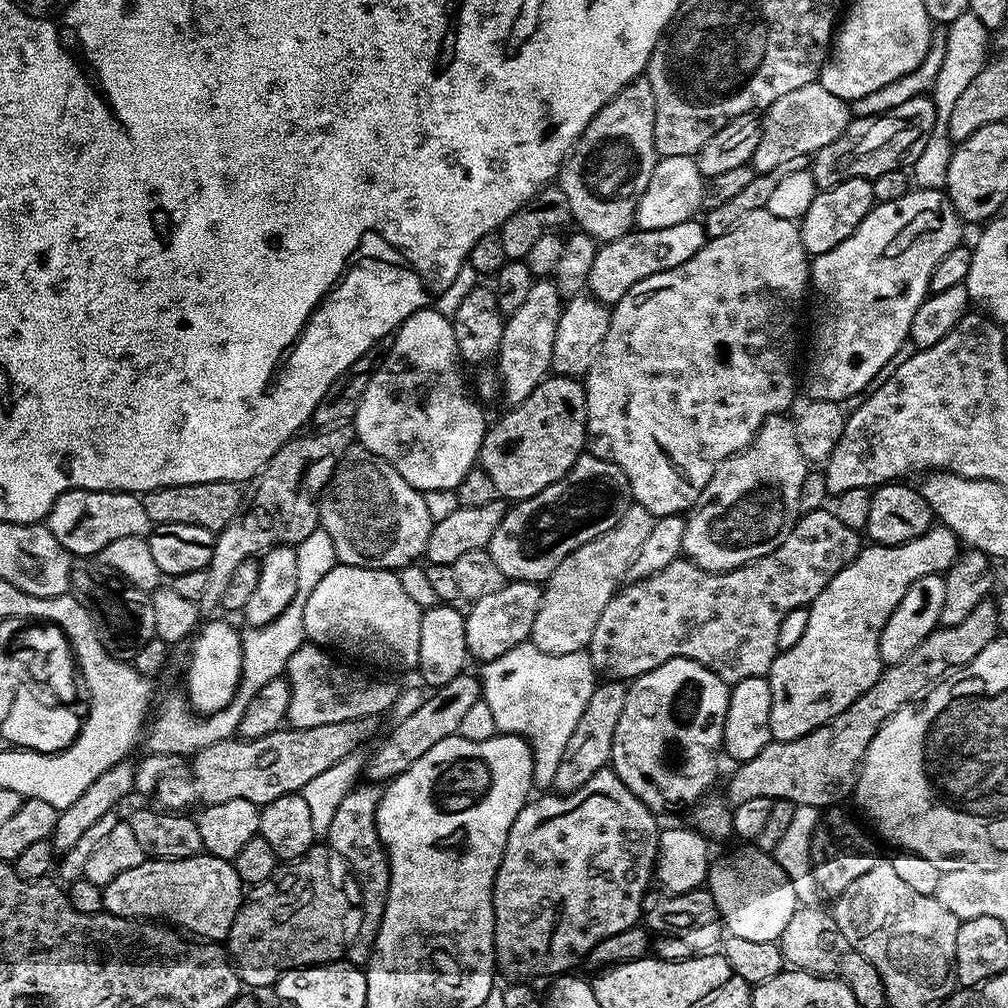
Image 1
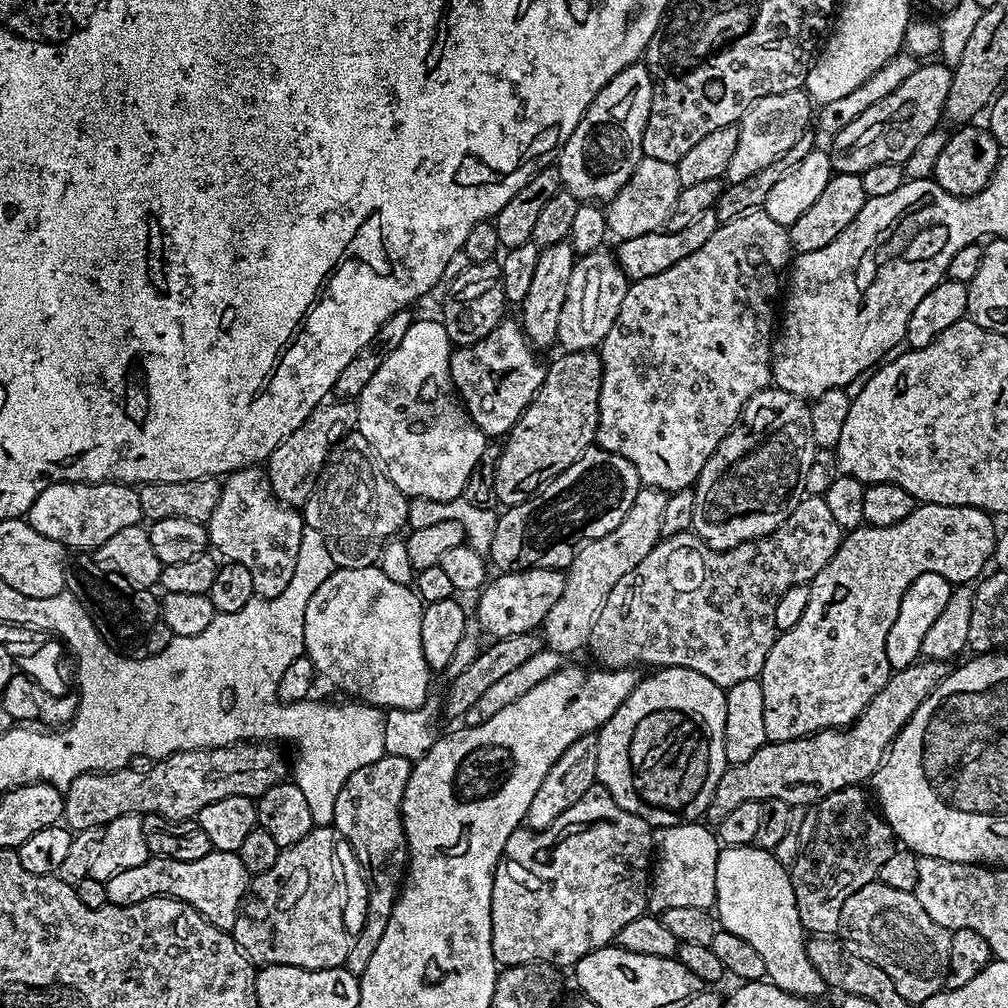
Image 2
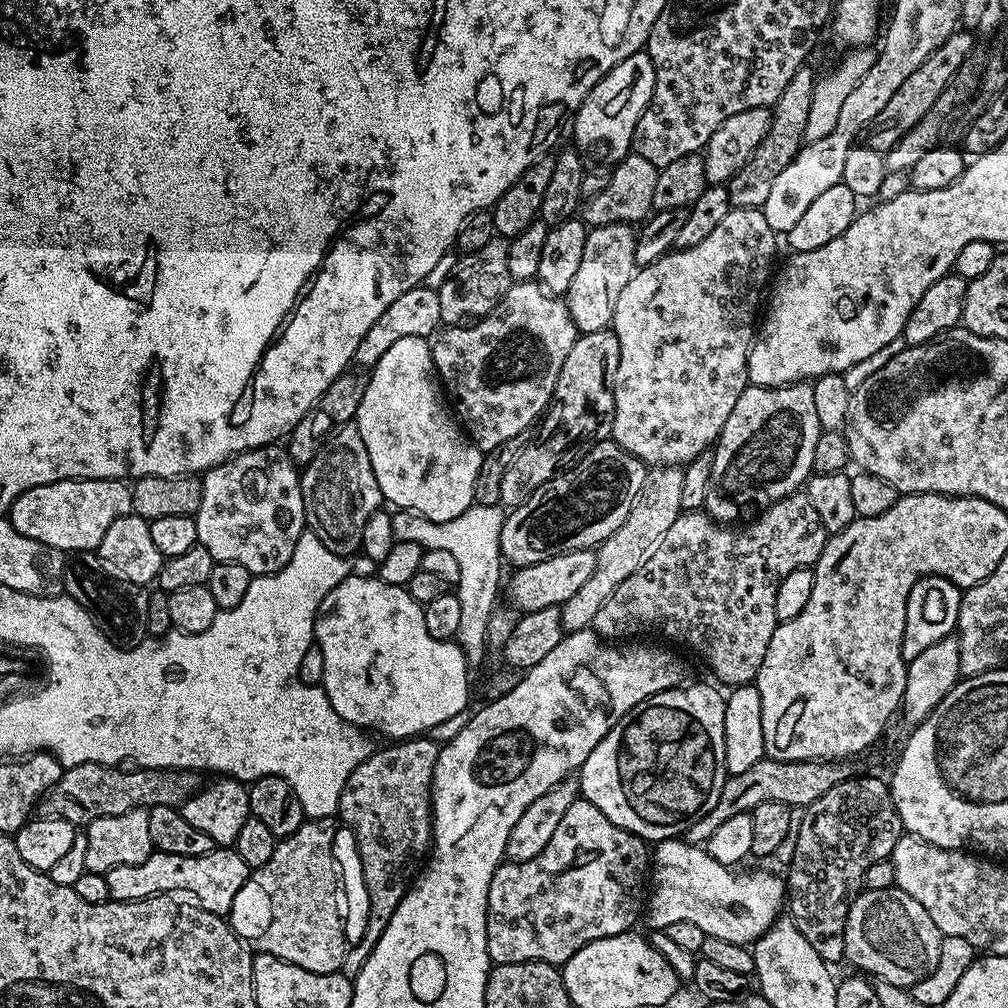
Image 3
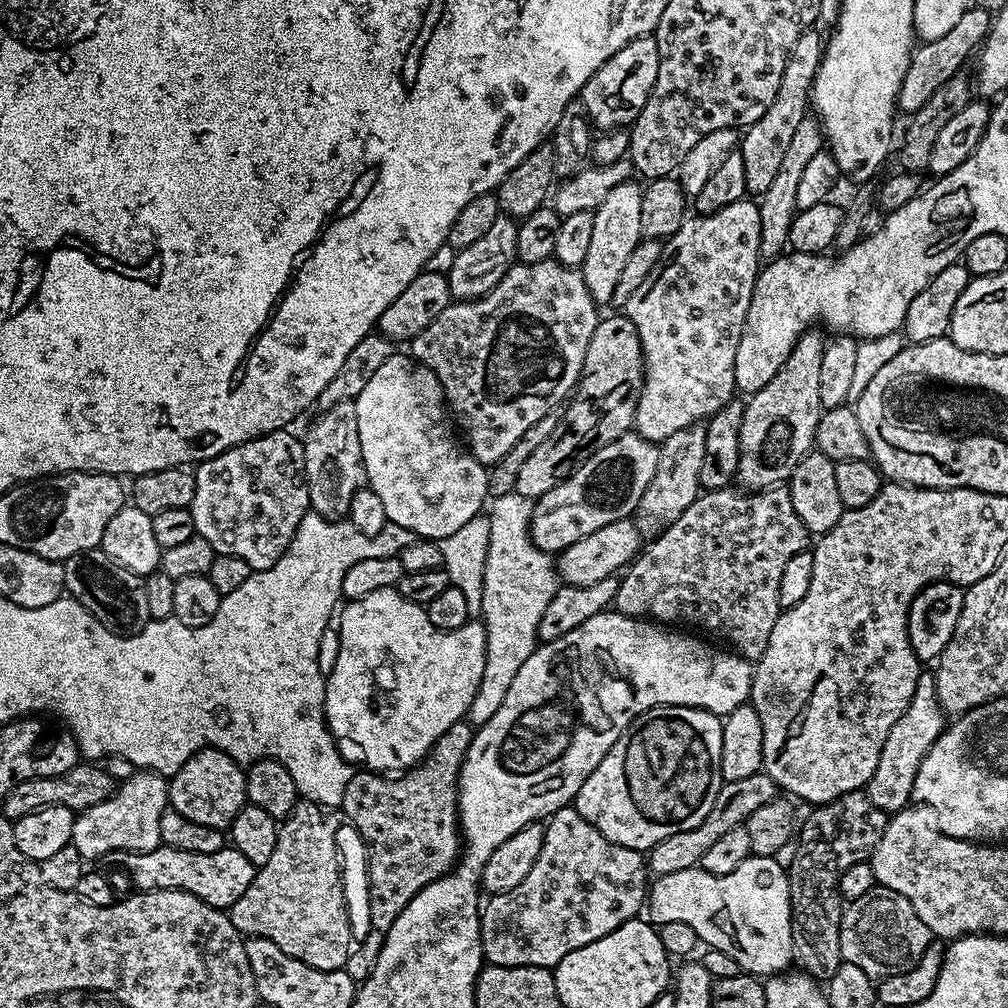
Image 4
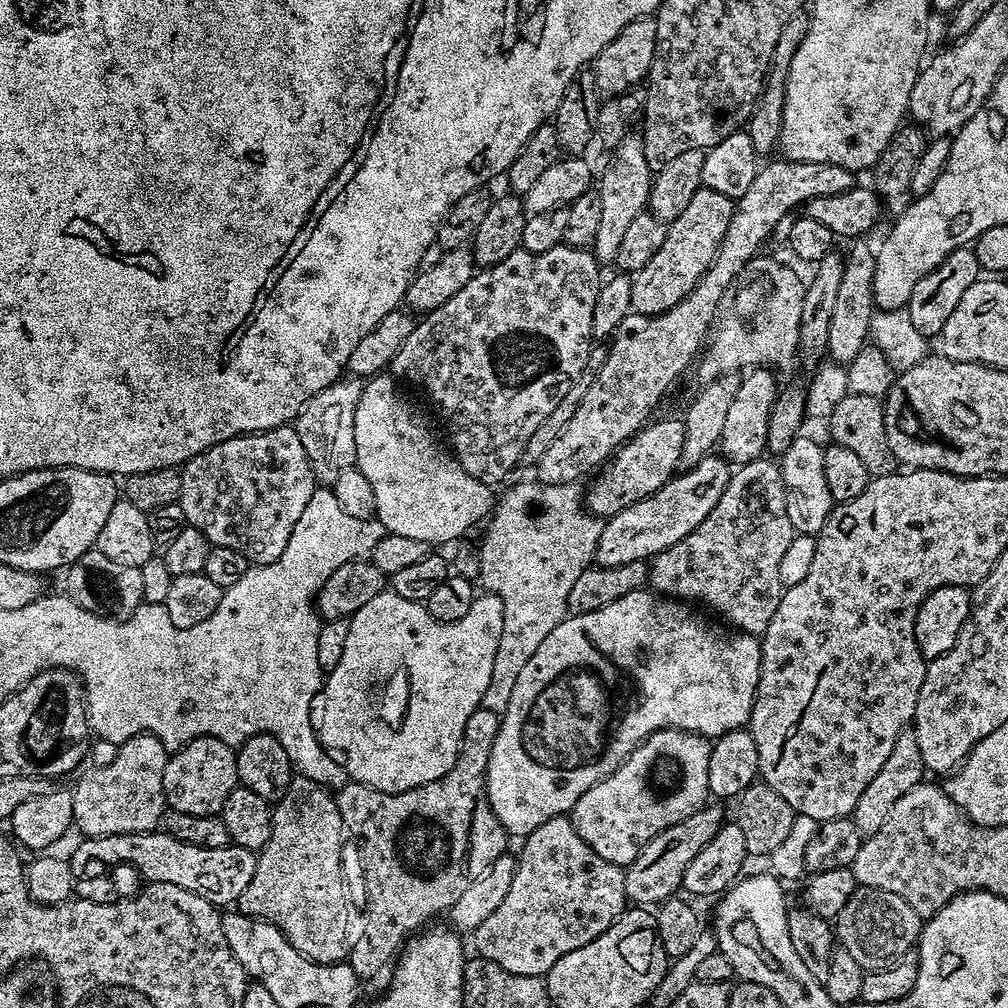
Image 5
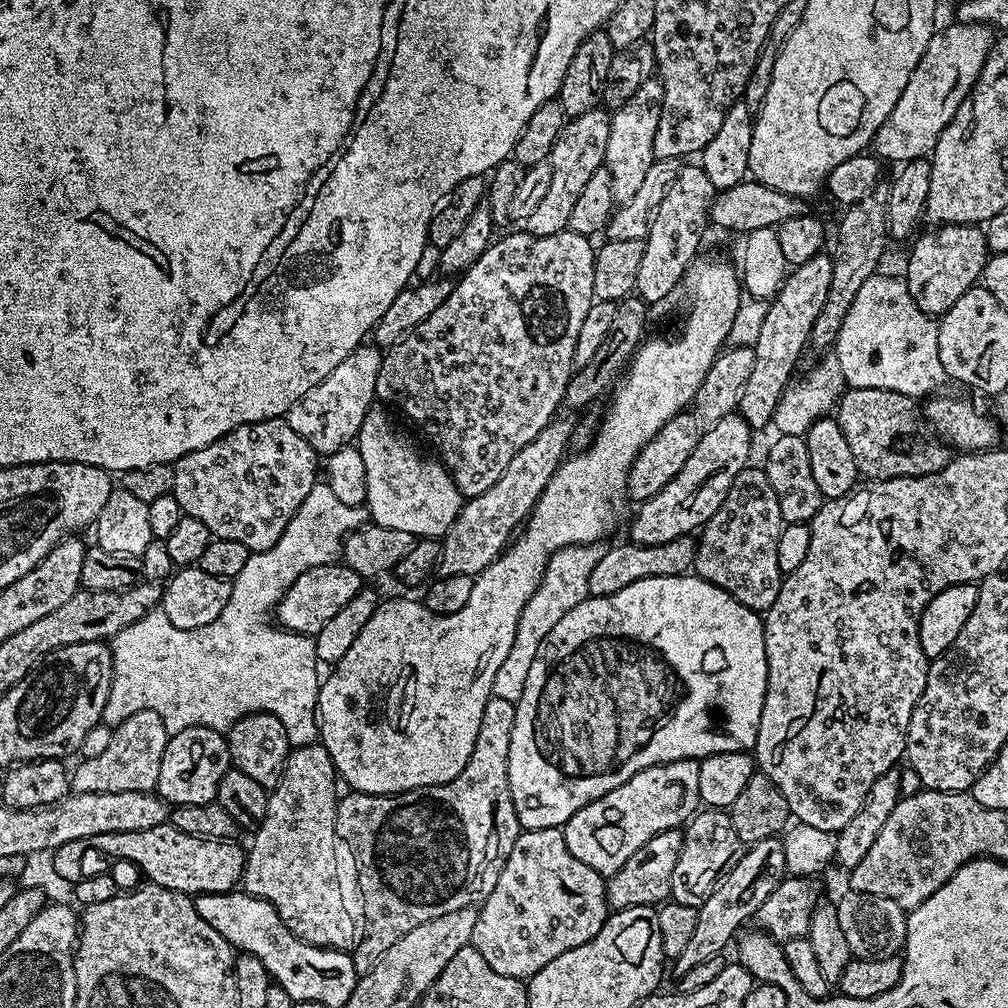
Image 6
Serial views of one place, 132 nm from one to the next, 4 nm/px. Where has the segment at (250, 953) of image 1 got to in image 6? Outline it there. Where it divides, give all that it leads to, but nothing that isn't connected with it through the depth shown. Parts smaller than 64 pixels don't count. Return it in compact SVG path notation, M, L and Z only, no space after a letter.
M317 742L301 748L292 748L282 778L268 793L266 818L255 829L252 845L247 845L244 861L243 891L262 898L278 910L278 918L307 944L319 948L336 948L351 953L358 939L358 920L348 913L344 905L344 892L336 877L336 805L338 803L338 773L324 745Z

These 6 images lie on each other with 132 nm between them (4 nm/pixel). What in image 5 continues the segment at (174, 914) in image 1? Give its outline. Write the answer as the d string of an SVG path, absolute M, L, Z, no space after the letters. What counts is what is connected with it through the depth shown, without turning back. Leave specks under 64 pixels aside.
M139 832L138 834L110 834L94 836L79 841L81 844L70 855L73 873L80 874L91 860L100 864L129 864L137 868L145 877L145 881L153 884L173 884L182 886L182 890L190 890L217 906L235 905L239 901L242 890L250 886L250 878L254 878L257 853L229 846L210 850L202 846L190 846L186 842L178 842L168 832Z

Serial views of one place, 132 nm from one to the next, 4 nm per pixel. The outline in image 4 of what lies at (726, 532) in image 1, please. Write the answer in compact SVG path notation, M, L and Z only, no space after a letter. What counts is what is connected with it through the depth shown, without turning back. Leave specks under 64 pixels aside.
M805 329L778 374L745 403L736 470L736 480L744 483L741 485L745 489L783 485L815 443L817 423L823 412L819 375L826 345L825 337L816 330L819 329Z

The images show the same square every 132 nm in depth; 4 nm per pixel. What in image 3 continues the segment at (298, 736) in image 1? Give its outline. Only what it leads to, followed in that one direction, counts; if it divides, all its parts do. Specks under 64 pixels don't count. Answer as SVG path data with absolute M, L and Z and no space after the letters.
M79 764L65 768L62 778L40 799L41 816L57 816L77 826L87 826L98 818L126 814L135 808L145 810L154 805L177 807L202 787L201 773L183 768L142 768L123 772L119 766Z

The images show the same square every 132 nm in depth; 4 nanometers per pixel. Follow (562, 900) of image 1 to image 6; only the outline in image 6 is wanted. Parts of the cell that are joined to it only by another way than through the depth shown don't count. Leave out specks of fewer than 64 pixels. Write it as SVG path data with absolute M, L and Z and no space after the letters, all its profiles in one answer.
M530 828L521 831L520 837L514 842L514 850L510 850L502 866L502 874L498 874L494 890L490 890L490 894L479 905L471 947L476 948L490 967L498 970L498 974L531 978L535 972L542 970L542 966L554 962L558 954L566 954L566 950L574 950L590 942L590 938L602 930L609 915L605 877L570 854L560 828Z

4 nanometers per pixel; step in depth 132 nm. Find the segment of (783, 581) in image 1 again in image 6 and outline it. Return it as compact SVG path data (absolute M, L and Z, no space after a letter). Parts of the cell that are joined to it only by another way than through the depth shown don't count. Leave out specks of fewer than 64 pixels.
M763 467L743 468L730 486L722 506L704 525L696 540L695 575L726 590L742 606L758 613L767 612L778 598L782 573L778 566L778 538L785 523L778 506L778 494L770 486Z

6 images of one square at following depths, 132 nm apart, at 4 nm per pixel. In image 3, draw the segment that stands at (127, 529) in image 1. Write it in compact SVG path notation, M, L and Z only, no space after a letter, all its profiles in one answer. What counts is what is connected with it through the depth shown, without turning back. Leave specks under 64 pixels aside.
M59 480L53 484L34 486L26 490L12 503L10 519L18 534L46 542L46 546L59 548L65 554L75 554L94 550L102 542L102 534L118 518L132 512L132 490L122 480Z

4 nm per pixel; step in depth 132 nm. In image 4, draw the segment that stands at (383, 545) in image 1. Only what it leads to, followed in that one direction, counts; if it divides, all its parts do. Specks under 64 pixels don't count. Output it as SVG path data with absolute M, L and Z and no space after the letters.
M343 400L335 408L325 411L324 416L320 416L312 424L312 429L309 430L308 436L303 437L304 442L304 461L306 462L306 486L308 487L308 502L311 511L322 514L327 520L342 520L345 519L350 510L350 502L354 502L354 494L359 488L365 487L366 481L364 479L364 463L362 462L362 442L358 442L358 410L356 409L355 400Z

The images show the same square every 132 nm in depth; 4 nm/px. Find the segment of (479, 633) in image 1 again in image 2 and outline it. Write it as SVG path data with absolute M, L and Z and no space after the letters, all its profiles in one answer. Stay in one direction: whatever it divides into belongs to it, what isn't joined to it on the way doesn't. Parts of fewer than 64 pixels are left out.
M528 568L524 572L506 572L489 579L484 587L478 593L480 601L476 604L476 616L474 612L475 623L479 624L485 633L489 632L489 637L501 640L510 638L514 634L526 634L527 632L536 632L541 627L550 614L554 602L562 598L562 586L564 585L565 573L559 568Z

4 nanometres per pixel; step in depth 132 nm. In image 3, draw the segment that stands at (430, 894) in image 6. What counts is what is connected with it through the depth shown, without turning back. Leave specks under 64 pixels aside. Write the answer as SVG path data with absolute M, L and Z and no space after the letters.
M421 734L415 738L401 740L399 742L389 743L389 748L377 747L370 758L366 758L366 762L362 762L362 766L358 766L358 770L354 770L354 774L350 774L350 778L346 782L346 786L342 790L342 798L340 799L339 819L348 823L350 831L356 835L356 848L360 851L360 876L364 879L364 892L368 895L368 921L364 924L364 933L360 936L360 941L353 943L348 949L346 958L344 959L344 967L342 969L345 976L355 978L360 973L362 966L366 962L366 958L374 950L374 946L378 946L378 938L382 938L382 934L386 930L386 926L390 922L390 918L394 918L394 910L398 910L398 906L402 902L402 898L408 893L409 887L413 880L416 879L421 871L422 865L425 863L426 857L429 855L432 847L432 775L434 774L434 766L438 762L438 754L441 745L435 744L434 741L428 740L427 735Z

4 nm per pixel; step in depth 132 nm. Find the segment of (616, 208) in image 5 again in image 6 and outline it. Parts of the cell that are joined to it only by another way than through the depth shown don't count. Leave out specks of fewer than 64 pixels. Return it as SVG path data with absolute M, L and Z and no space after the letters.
M651 78L645 81L632 98L611 113L610 139L606 141L604 167L610 170L617 205L634 198L635 192L646 179L646 170L650 170L650 166L657 160L654 154L654 134L658 134L658 118L662 114L663 101L664 91L659 79Z

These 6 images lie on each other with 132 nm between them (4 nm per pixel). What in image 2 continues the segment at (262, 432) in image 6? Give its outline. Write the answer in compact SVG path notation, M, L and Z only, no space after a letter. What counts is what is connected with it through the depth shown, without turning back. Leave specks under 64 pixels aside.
M249 466L228 473L220 490L218 506L214 506L214 514L210 514L206 527L209 545L213 549L220 548L219 555L224 555L225 561L241 564L246 566L246 570L250 570L250 578L254 578L254 590L259 599L274 598L282 594L286 586L290 586L290 578L294 578L294 566L298 566L298 546L302 546L306 521L295 507L283 504L274 495L268 473L263 467Z

